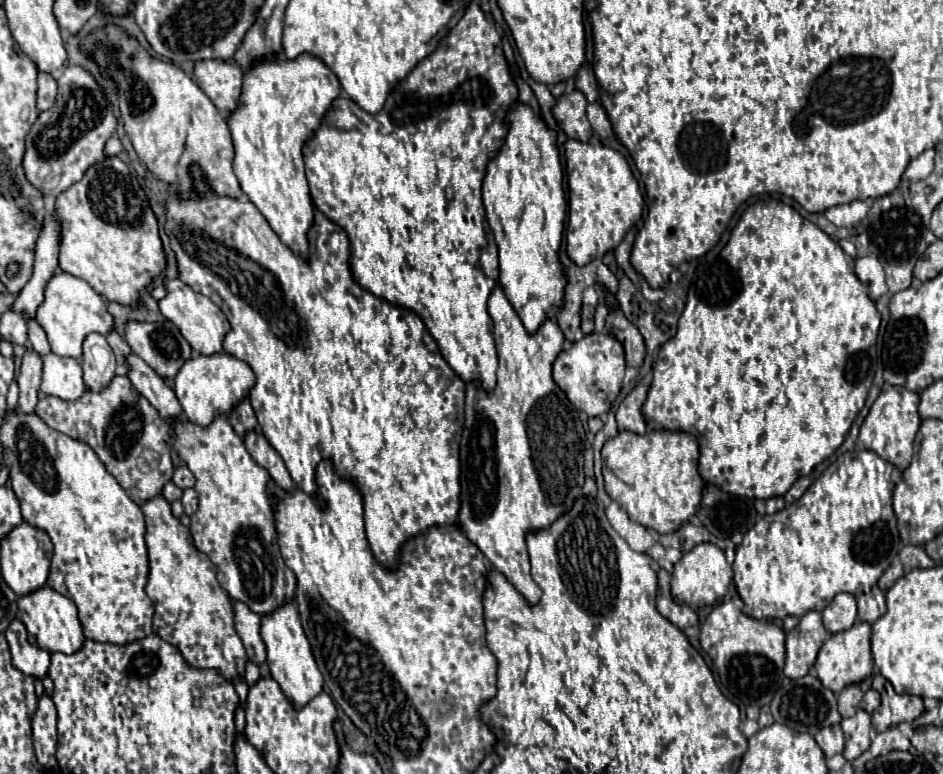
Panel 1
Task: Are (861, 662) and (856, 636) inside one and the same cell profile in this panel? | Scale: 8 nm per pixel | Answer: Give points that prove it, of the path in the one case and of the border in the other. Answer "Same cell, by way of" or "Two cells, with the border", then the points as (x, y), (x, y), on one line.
Same cell, by way of (864, 654), (856, 649)

